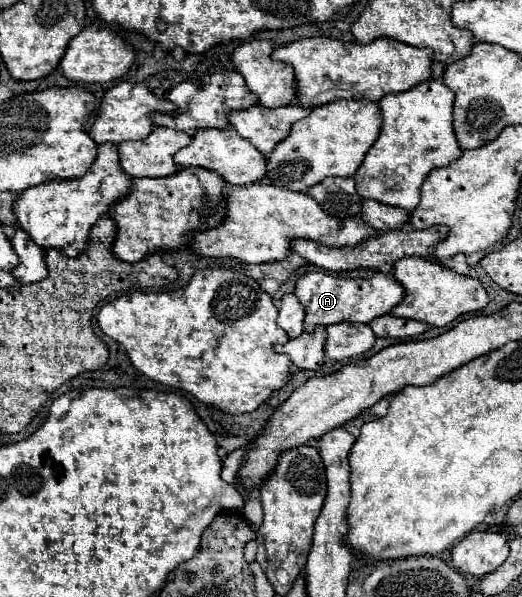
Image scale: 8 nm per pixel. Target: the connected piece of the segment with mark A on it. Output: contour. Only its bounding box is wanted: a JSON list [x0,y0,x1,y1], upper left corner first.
[294,273,404,333]

